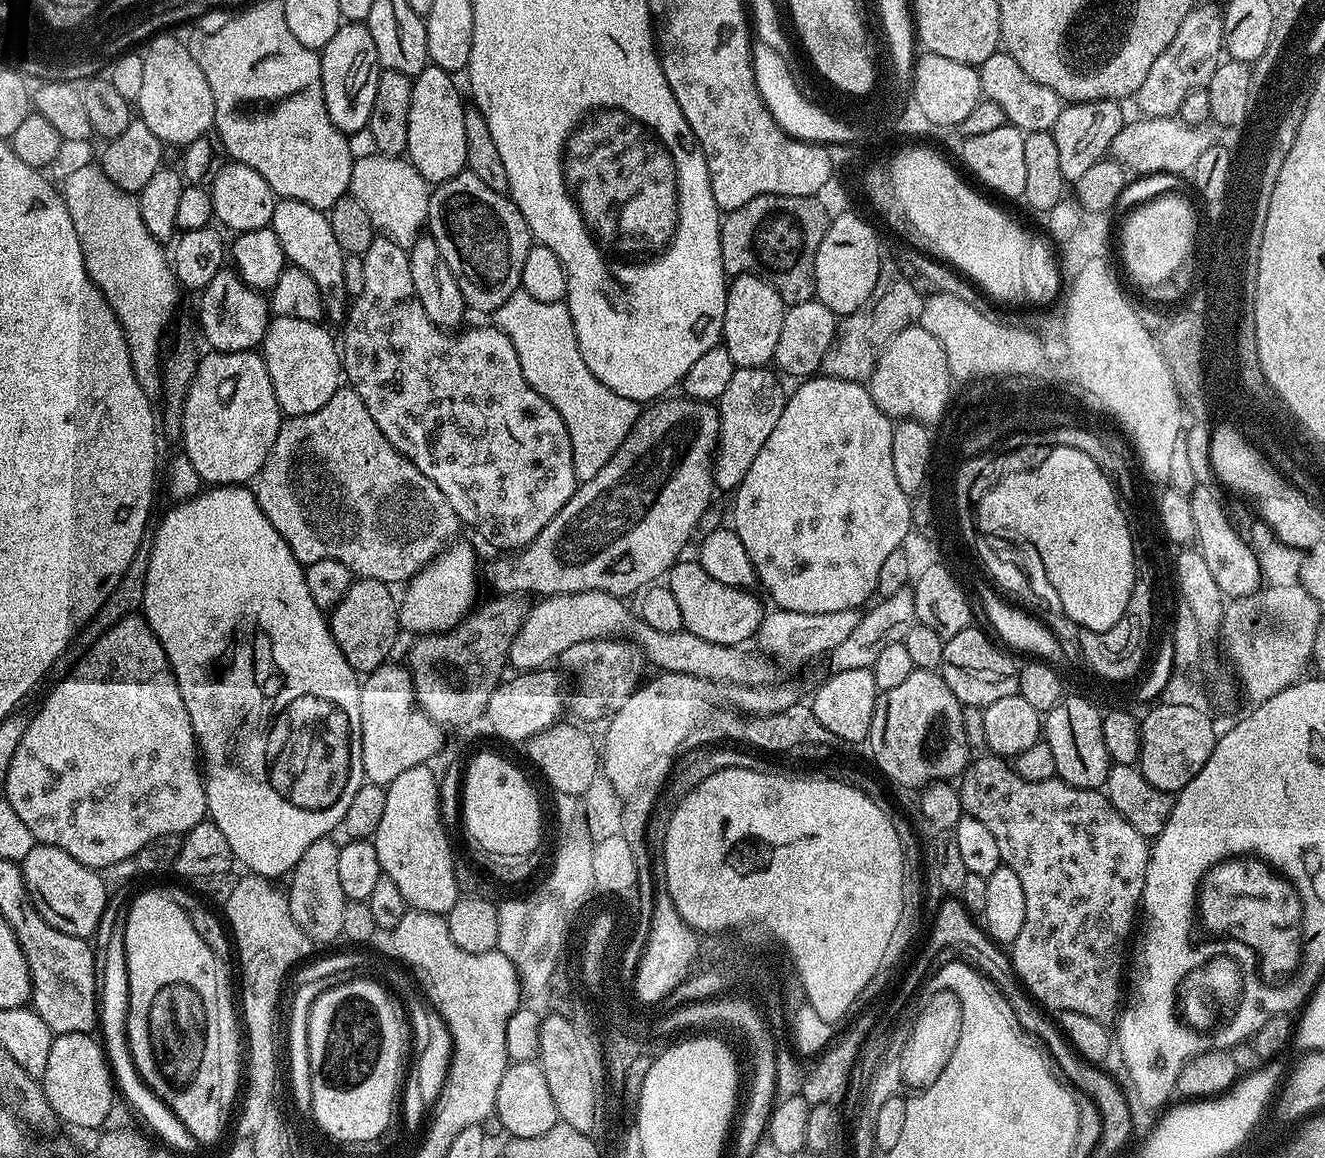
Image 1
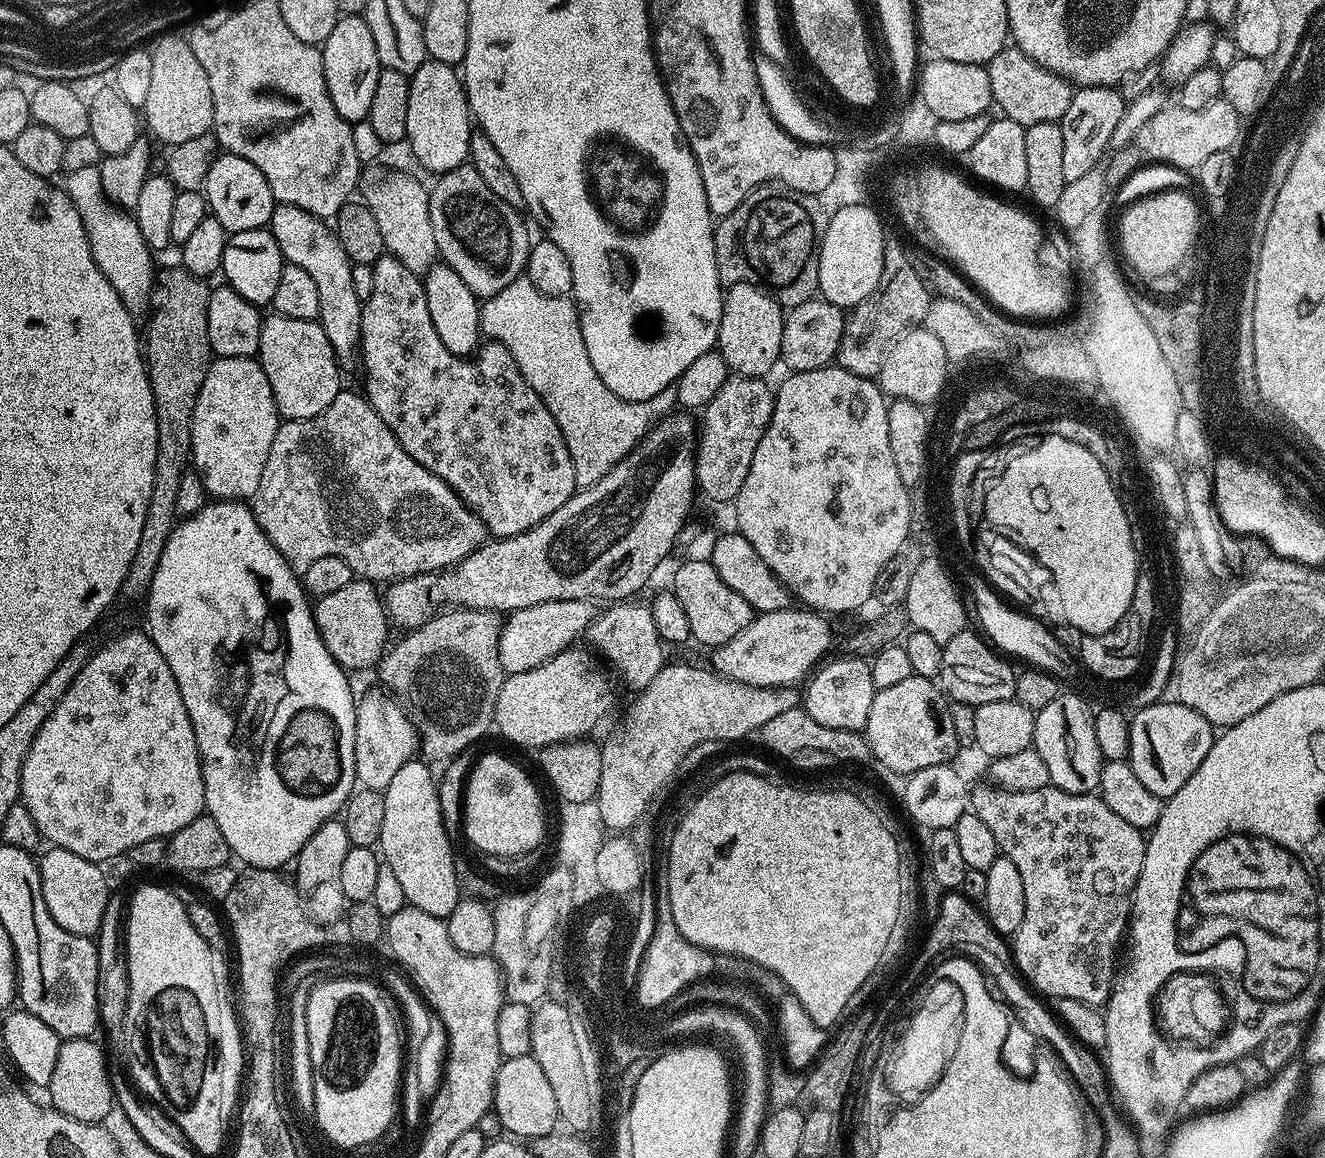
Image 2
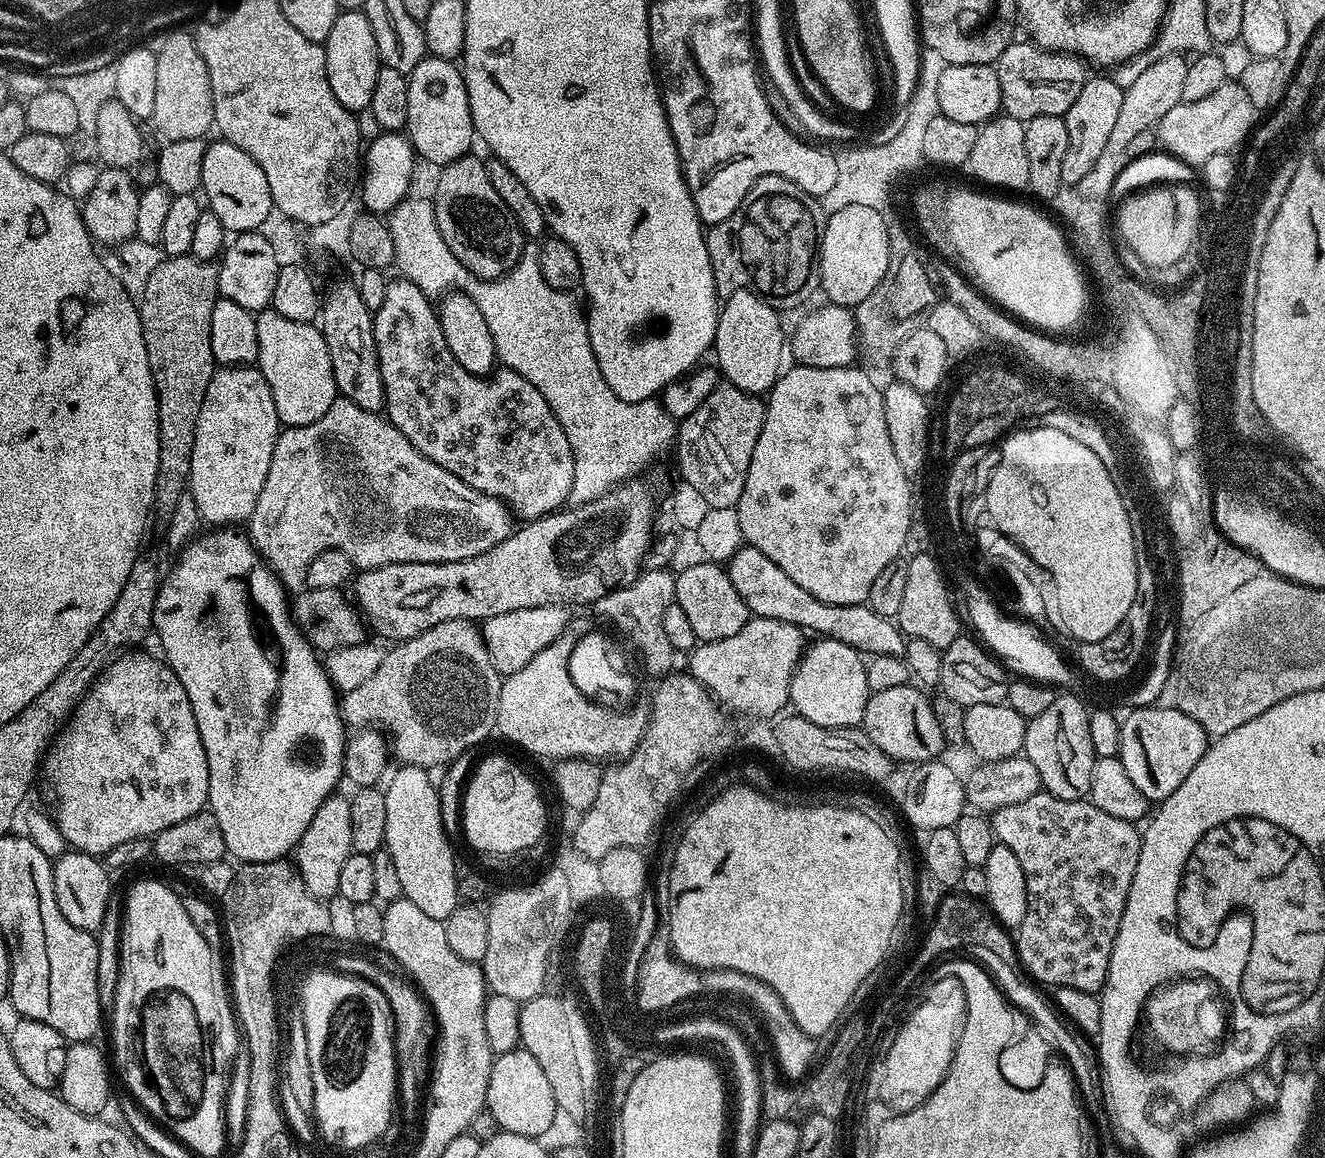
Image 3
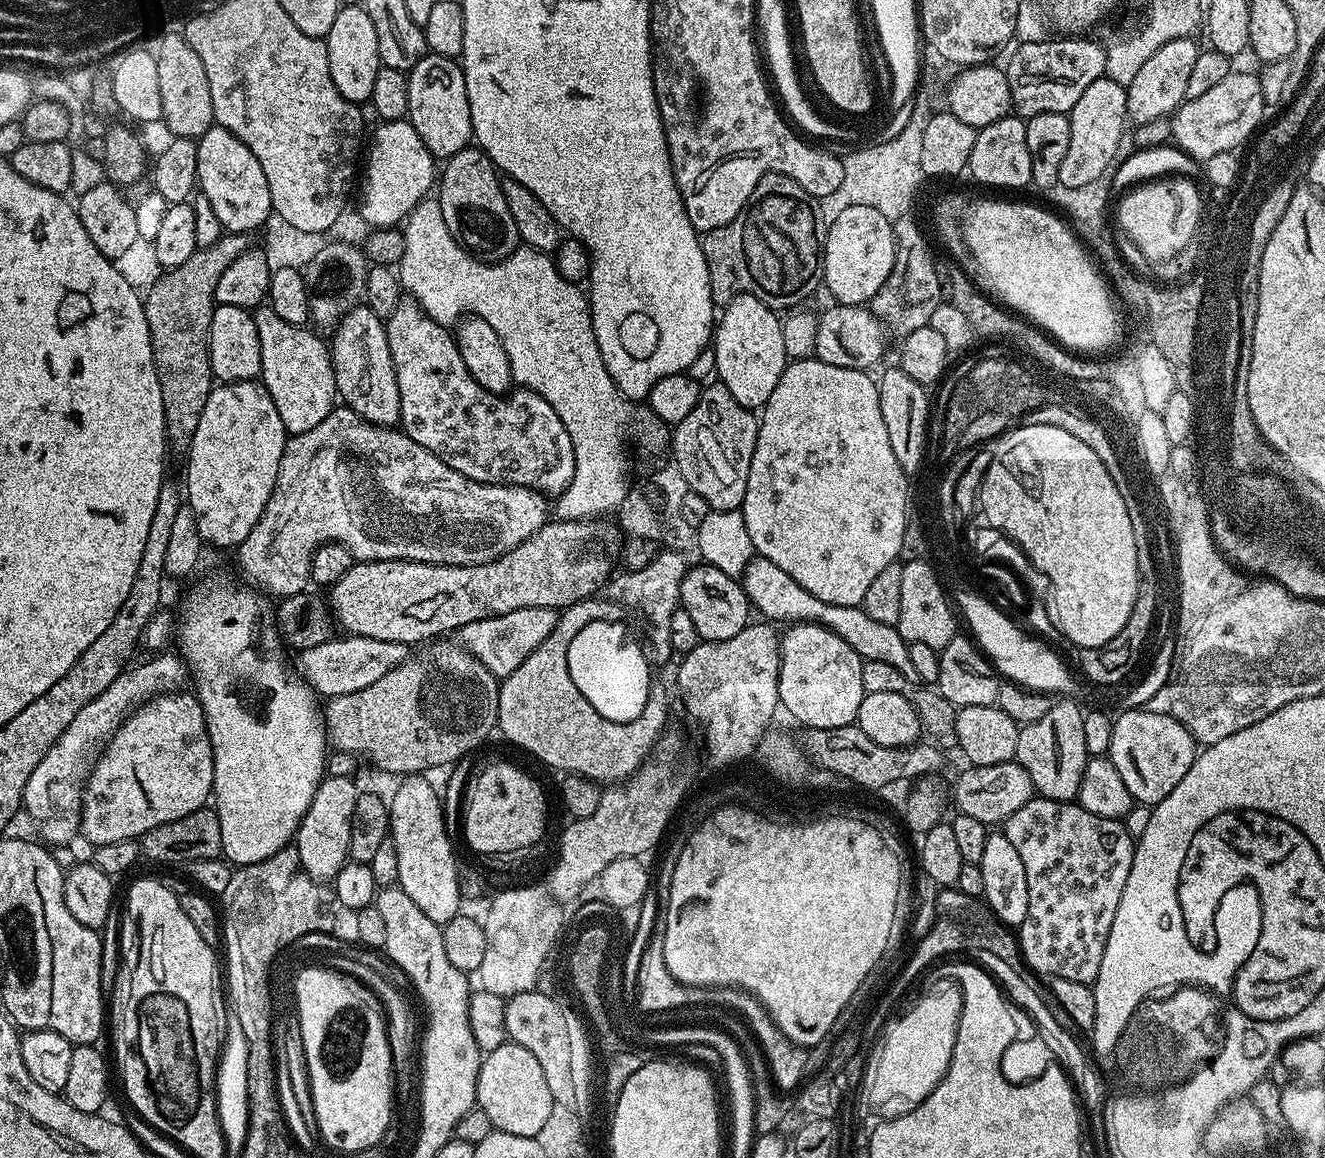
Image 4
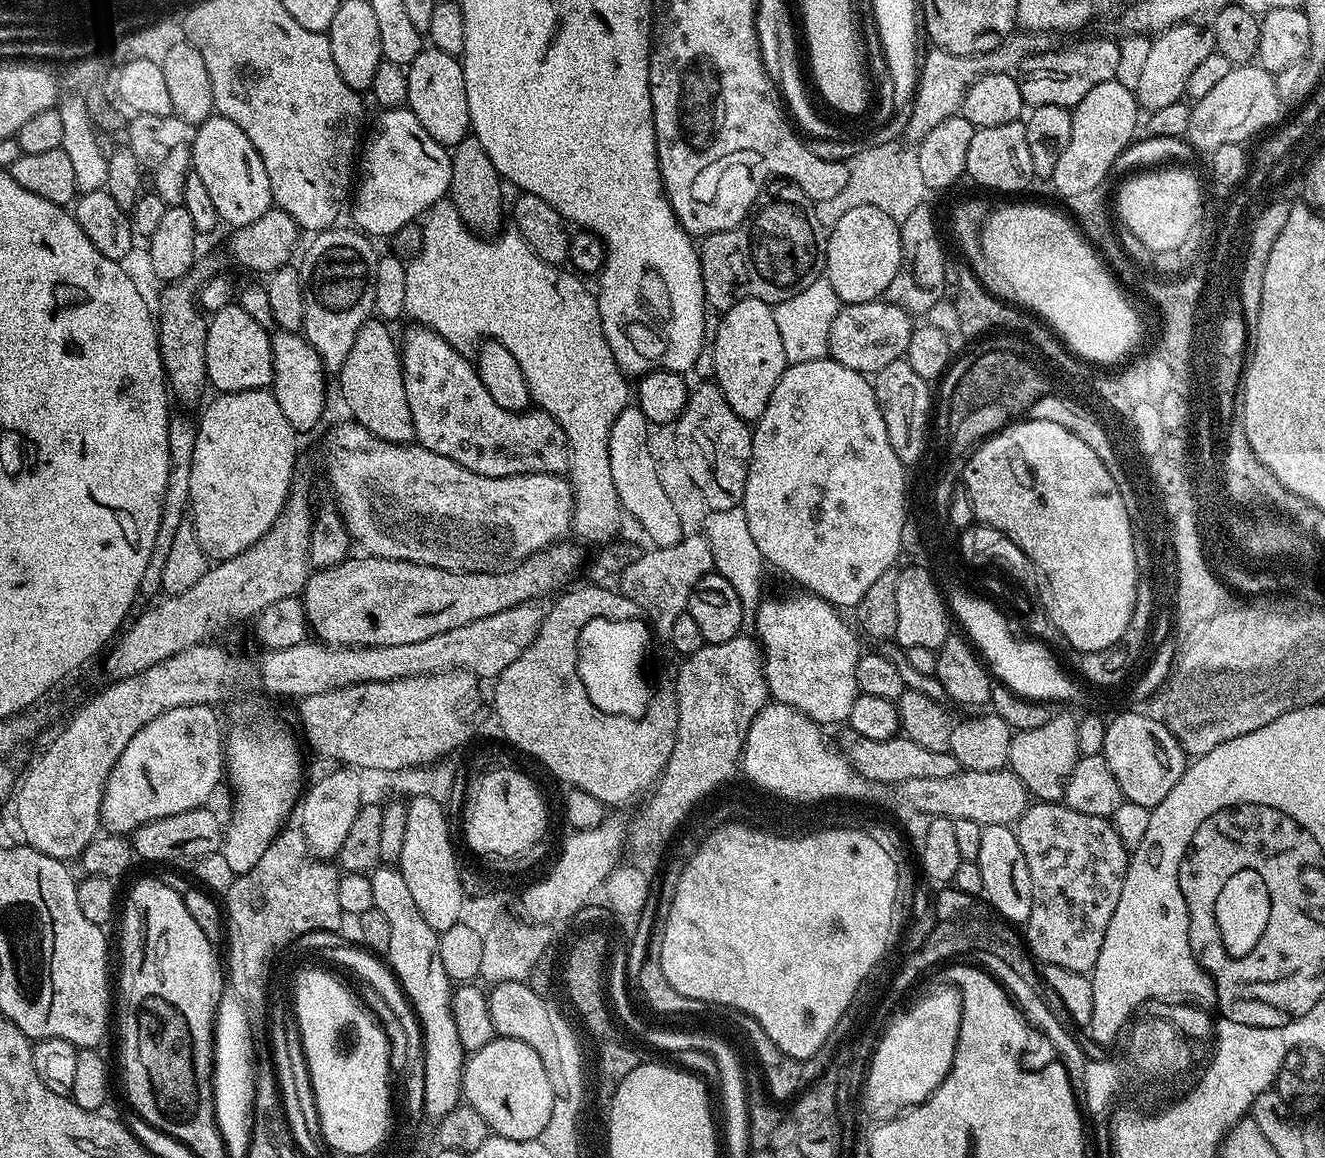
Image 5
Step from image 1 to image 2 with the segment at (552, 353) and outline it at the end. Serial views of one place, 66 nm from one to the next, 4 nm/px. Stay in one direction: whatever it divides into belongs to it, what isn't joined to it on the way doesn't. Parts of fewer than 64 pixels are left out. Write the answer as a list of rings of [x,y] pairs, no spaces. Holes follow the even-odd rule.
[[[527,275],[519,276],[514,282],[510,282],[510,286],[506,286],[506,290],[502,290],[488,300],[483,301],[480,309],[480,318],[483,335],[489,341],[506,346],[506,350],[510,350],[510,354],[514,358],[514,362],[518,366],[522,378],[526,378],[526,382],[538,394],[538,398],[542,398],[546,410],[550,410],[550,414],[554,414],[554,422],[558,422],[558,430],[562,430],[562,438],[566,442],[566,450],[570,450],[570,462],[574,462],[574,478],[576,479],[577,489],[594,486],[594,482],[598,482],[614,465],[622,462],[622,458],[626,458],[626,454],[630,454],[639,446],[640,441],[643,440],[646,433],[677,407],[675,387],[662,390],[654,398],[643,400],[642,402],[630,402],[629,400],[618,398],[618,394],[614,394],[614,390],[610,390],[610,386],[606,386],[606,382],[602,382],[602,378],[598,378],[598,370],[594,370],[594,362],[590,362],[590,354],[586,354],[586,342],[582,342],[580,314],[575,303],[567,296],[550,298],[550,294],[542,294],[542,290],[538,290],[538,286],[534,286],[534,282],[530,282]]]

